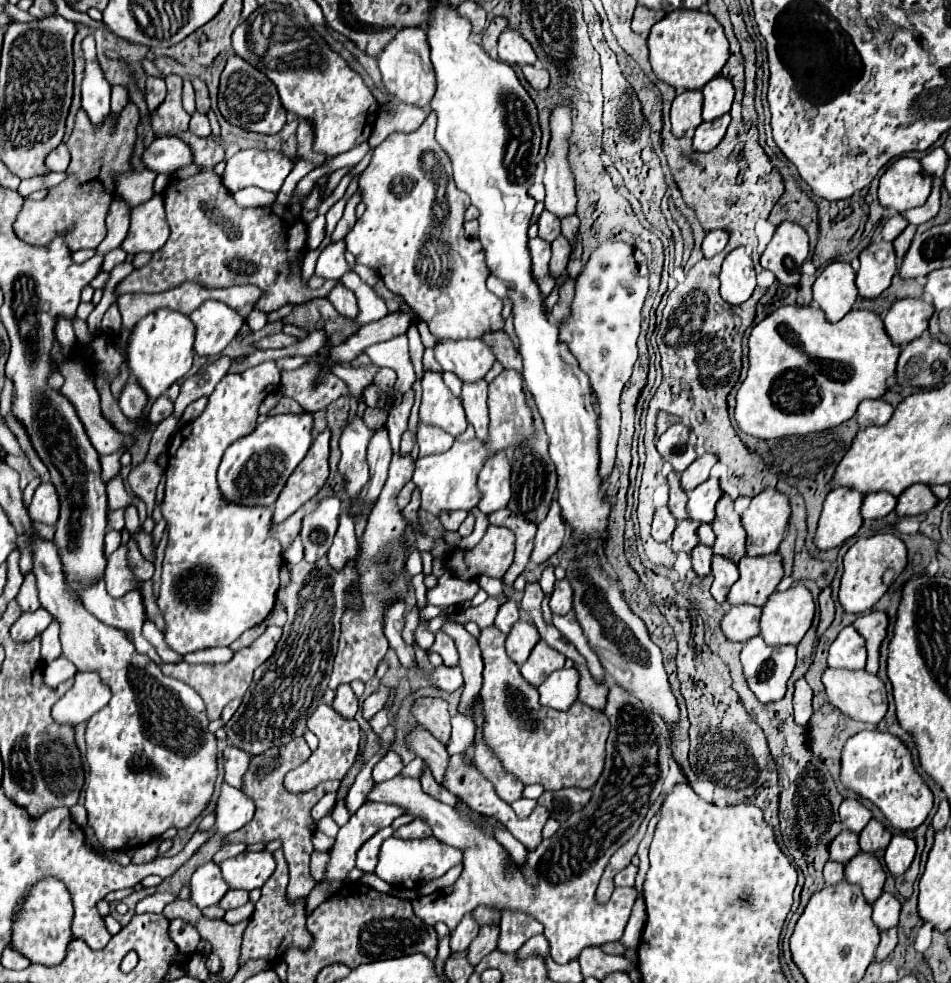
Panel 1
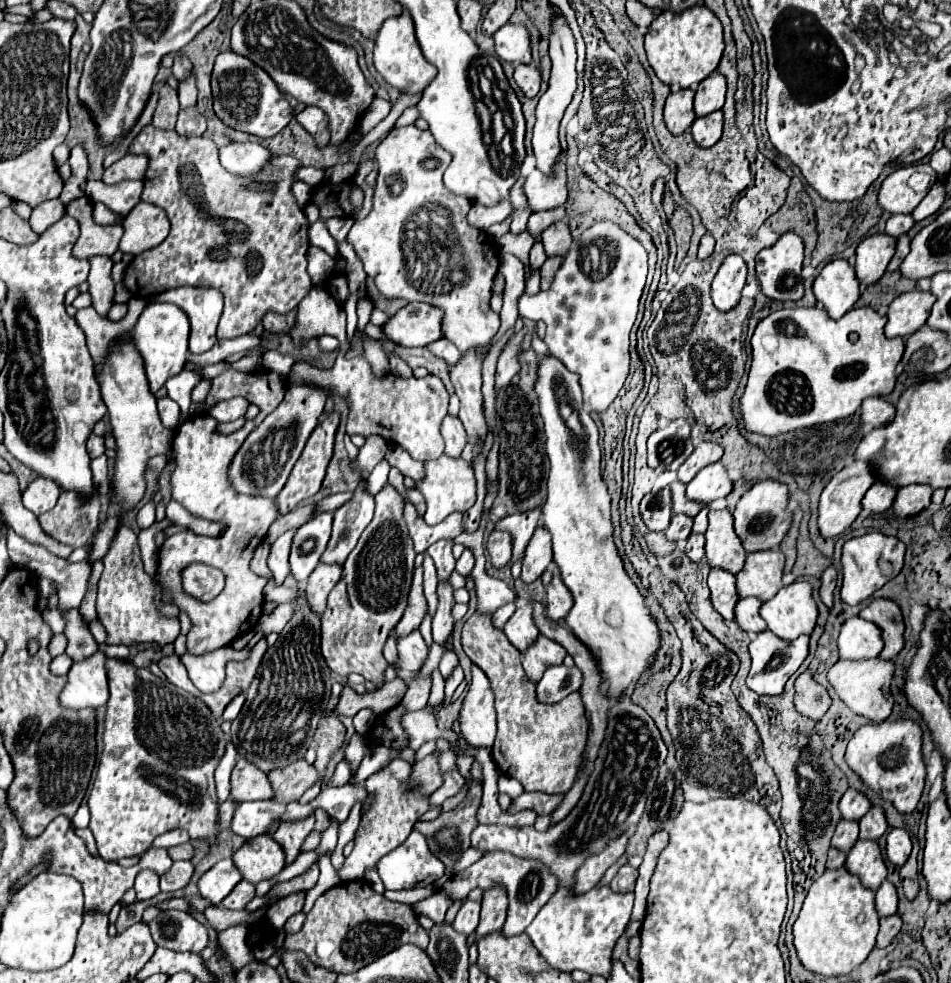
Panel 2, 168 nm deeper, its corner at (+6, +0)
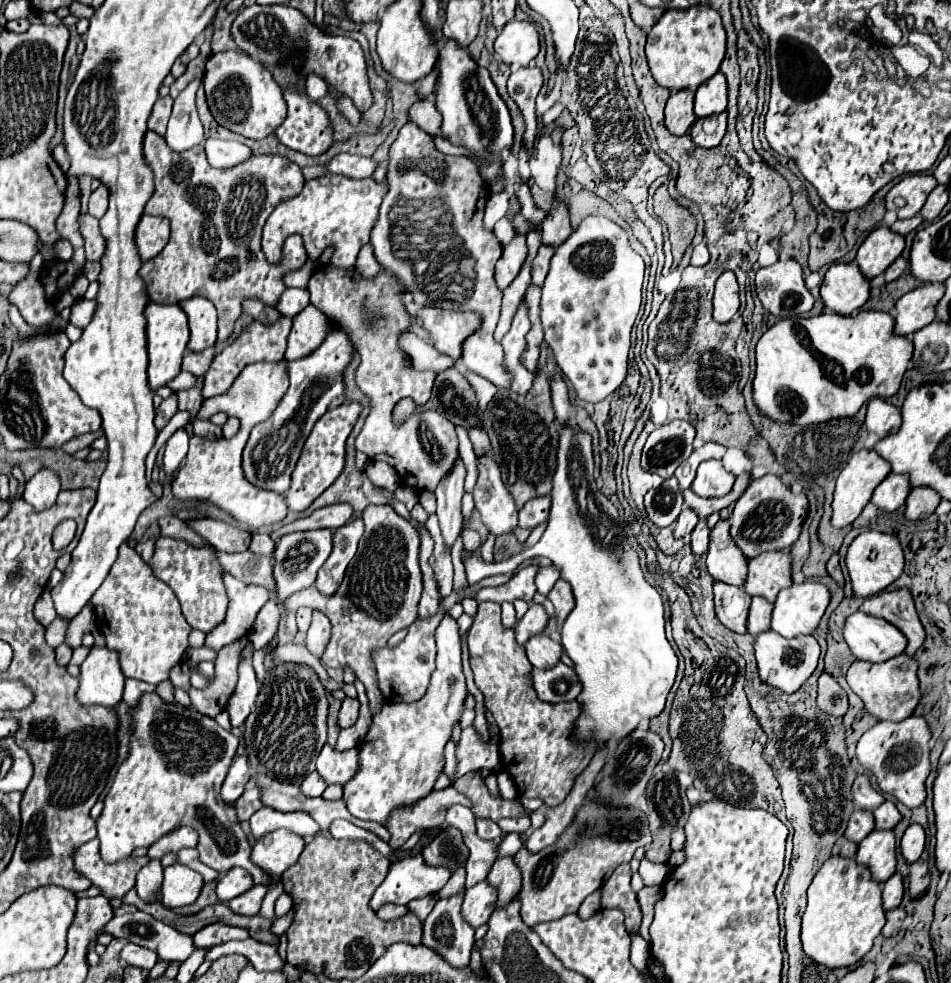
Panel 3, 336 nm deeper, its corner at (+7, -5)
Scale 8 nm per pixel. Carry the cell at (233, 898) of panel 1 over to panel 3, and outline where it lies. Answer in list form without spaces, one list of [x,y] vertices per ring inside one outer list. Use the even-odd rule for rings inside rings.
[[[253,885],[247,893],[235,897],[229,901],[229,907],[239,913],[239,915],[257,915],[259,909],[261,909],[261,901],[267,893],[267,887],[261,887],[261,885]]]

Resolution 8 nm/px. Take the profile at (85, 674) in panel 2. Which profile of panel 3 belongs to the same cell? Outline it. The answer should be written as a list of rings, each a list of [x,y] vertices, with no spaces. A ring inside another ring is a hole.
[[[91,647],[89,657],[81,665],[81,687],[77,693],[77,699],[85,705],[101,705],[101,707],[115,707],[121,697],[123,697],[123,687],[125,687],[125,675],[119,665],[119,655],[113,649],[107,647]]]

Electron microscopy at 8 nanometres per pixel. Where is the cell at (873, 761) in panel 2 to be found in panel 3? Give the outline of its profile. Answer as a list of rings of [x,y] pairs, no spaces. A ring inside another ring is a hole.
[[[913,715],[899,723],[881,721],[873,729],[869,729],[857,743],[857,759],[863,767],[873,771],[881,791],[895,795],[907,807],[915,809],[923,805],[927,799],[925,781],[931,771],[929,741],[931,741],[931,729],[923,717]]]

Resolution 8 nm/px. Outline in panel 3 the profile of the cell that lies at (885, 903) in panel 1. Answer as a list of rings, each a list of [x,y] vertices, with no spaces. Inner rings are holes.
[[[895,873],[889,881],[883,883],[883,907],[885,907],[885,911],[899,907],[903,893],[905,893],[903,877],[901,877],[901,873]]]

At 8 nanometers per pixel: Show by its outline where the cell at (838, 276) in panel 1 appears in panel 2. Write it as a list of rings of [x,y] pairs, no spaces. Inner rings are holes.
[[[846,260],[828,262],[814,280],[814,296],[830,318],[842,318],[858,300],[858,280],[854,268]]]

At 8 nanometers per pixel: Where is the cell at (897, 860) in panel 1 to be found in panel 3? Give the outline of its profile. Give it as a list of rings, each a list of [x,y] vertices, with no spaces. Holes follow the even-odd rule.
[[[909,825],[901,839],[901,853],[907,859],[907,863],[915,863],[921,853],[925,851],[925,829],[921,825]]]

